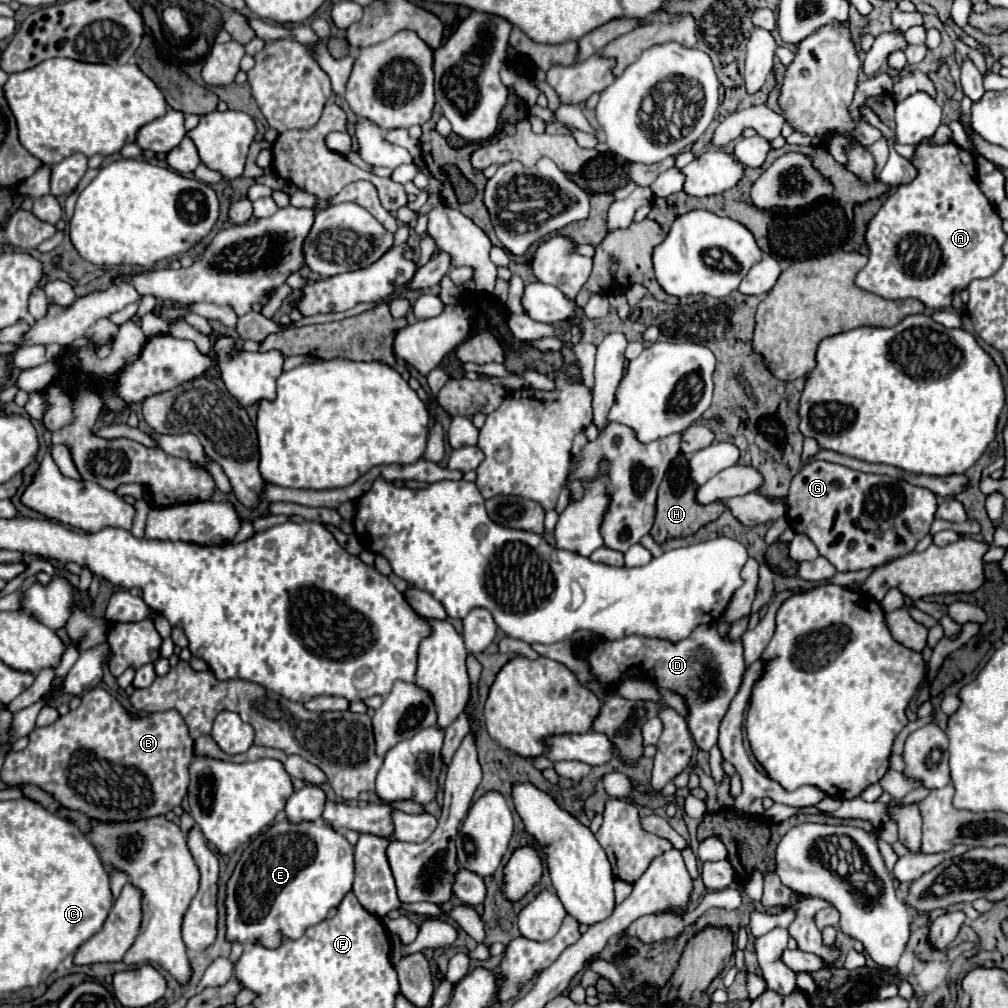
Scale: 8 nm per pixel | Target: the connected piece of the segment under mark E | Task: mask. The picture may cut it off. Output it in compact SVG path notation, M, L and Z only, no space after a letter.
M282 820L258 834L242 852L226 884L226 940L240 944L264 944L280 948L284 940L298 940L304 930L326 918L328 910L338 906L352 890L354 846L330 824Z

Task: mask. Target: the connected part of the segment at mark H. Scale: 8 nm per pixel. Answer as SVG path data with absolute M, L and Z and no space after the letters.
M680 454L668 474L664 476L660 488L658 488L658 502L656 502L656 522L650 530L650 536L654 538L654 542L662 544L670 538L682 538L682 536L692 536L696 534L702 526L710 524L712 520L718 520L722 516L722 512L726 510L726 506L722 502L714 502L714 504L708 504L708 506L700 506L696 504L694 500L694 484L690 482L688 478L688 462L686 462L686 456Z

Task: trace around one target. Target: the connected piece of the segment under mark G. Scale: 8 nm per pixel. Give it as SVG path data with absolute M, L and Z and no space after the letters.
M812 460L802 466L802 470L792 478L788 496L786 496L786 516L790 528L796 534L808 536L820 556L828 558L838 572L876 568L888 560L910 554L916 544L930 532L930 524L936 512L936 496L920 486L912 486L906 480L856 472L844 468L842 464L828 464L826 460Z

